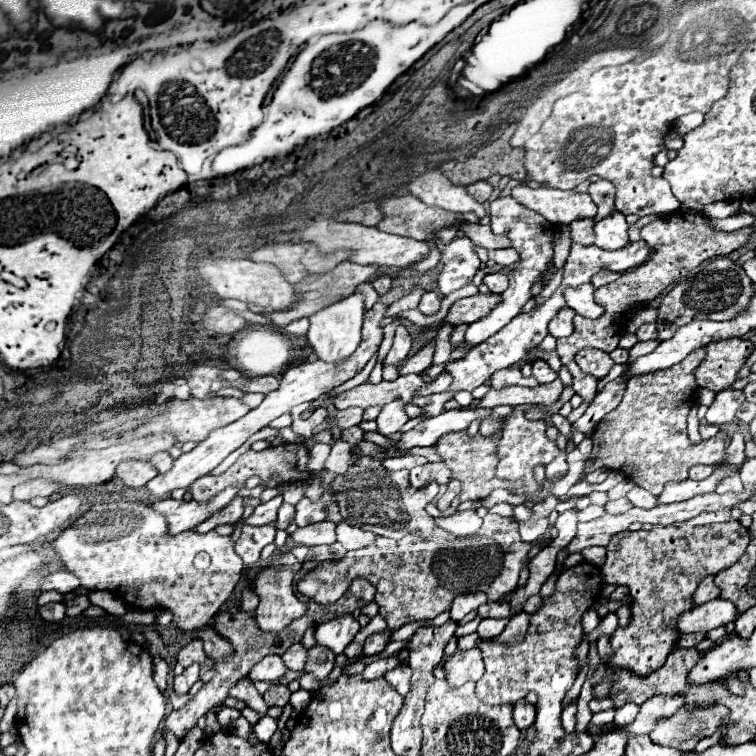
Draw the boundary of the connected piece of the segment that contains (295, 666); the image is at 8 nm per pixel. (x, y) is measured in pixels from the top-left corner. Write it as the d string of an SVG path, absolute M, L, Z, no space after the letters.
M299 642L299 644L293 644L281 658L289 670L303 670L303 666L307 662L307 654L309 654L309 650Z

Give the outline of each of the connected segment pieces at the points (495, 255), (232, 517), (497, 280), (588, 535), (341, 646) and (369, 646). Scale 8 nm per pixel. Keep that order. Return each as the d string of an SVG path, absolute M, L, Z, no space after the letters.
M513 248L507 250L489 250L489 258L499 266L513 266L519 260L519 254Z
M233 498L219 514L215 514L215 516L211 516L211 518L207 518L205 522L201 522L201 524L197 524L195 528L193 528L193 532L199 532L199 534L205 534L205 532L209 532L209 530L213 530L215 526L219 526L219 524L229 524L229 522L237 522L237 520L241 520L241 514L243 514L243 500L241 498Z
M493 272L493 274L487 274L483 278L483 284L487 284L487 288L493 292L493 294L501 294L507 286L509 286L509 278L507 274L503 272Z
M629 512L619 514L619 516L611 516L611 514L603 514L597 520L591 522L583 522L577 526L577 536L569 542L569 546L565 546L567 554L573 552L581 552L589 546L607 546L609 540L621 532L627 530L631 524Z
M347 614L341 618L329 620L325 624L319 624L315 628L315 640L317 640L317 644L331 648L331 652L341 654L357 632L359 632L359 622Z
M389 630L387 632L383 632L383 634L371 634L367 640L365 640L365 656L375 656L375 654L379 654L385 646L387 646L387 642L389 642Z

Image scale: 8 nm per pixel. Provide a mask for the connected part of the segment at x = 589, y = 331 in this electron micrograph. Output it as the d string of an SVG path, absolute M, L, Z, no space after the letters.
M677 210L675 214L663 216L657 222L643 226L641 236L653 248L651 258L645 260L641 266L623 272L621 278L615 280L613 284L597 288L595 300L605 308L605 314L601 318L593 320L576 314L573 318L573 334L557 340L556 352L562 364L567 366L570 374L573 374L573 392L579 394L583 398L583 402L593 402L593 398L597 396L597 382L599 380L583 373L574 360L575 354L579 350L582 350L585 346L593 346L593 348L599 348L599 350L605 350L605 352L613 352L618 347L619 338L623 334L623 324L630 316L633 308L647 304L653 298L657 298L659 294L663 294L667 286L675 284L683 276L687 276L701 262L715 258L715 256L717 258L727 256L733 250L741 248L749 240L751 232L753 232L753 228L743 228L743 230L729 232L729 234L727 232L715 232L715 230L709 228L707 218L703 214L691 214L691 212L685 212L685 210Z

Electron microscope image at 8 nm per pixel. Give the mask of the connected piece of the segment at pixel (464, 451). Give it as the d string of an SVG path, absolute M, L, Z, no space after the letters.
M451 432L445 434L439 444L435 444L439 456L445 460L445 464L449 466L449 470L453 472L453 478L461 480L463 490L461 490L461 502L463 500L481 500L485 496L489 496L495 488L519 488L517 482L505 482L505 480L497 480L495 478L495 466L497 466L497 440L499 436L491 436L485 438L481 434L477 434L475 438L467 436L467 432Z

